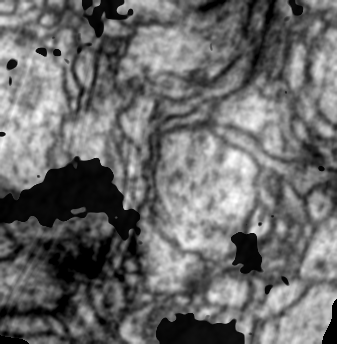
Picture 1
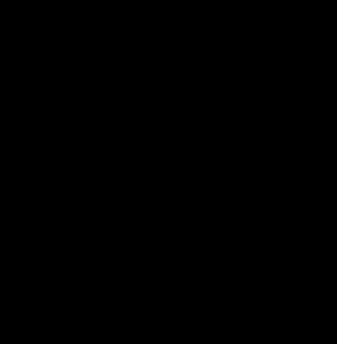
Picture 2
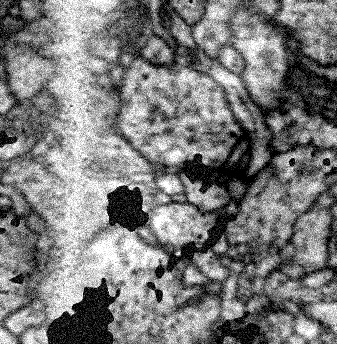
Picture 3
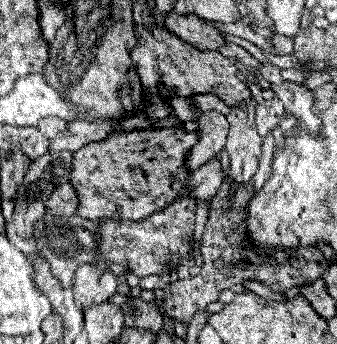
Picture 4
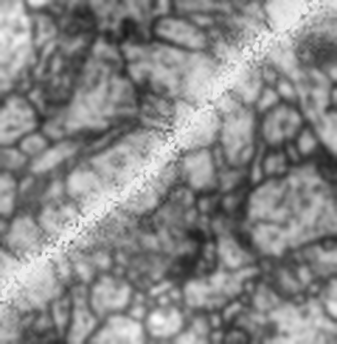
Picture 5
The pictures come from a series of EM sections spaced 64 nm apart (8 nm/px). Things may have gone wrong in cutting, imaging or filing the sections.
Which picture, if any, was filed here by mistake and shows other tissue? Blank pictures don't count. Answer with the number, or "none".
none

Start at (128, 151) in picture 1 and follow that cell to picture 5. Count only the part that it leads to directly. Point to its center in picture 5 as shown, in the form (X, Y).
(200, 170)

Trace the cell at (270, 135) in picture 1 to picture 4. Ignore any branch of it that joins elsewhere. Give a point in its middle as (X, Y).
(49, 129)

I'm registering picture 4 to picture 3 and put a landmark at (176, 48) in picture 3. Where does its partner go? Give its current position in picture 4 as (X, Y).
(56, 177)

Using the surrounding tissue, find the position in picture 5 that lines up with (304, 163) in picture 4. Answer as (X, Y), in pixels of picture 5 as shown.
(319, 165)

